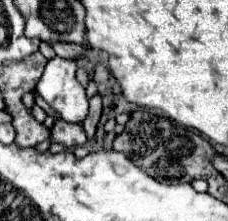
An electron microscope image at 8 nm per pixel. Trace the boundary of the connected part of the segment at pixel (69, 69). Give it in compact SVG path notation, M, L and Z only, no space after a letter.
M58 56L52 58L36 84L36 92L48 102L58 118L74 124L84 122L88 114L88 98L76 80L74 60L62 60Z

